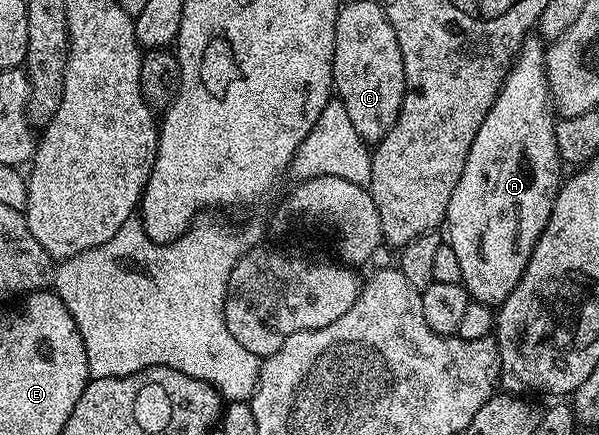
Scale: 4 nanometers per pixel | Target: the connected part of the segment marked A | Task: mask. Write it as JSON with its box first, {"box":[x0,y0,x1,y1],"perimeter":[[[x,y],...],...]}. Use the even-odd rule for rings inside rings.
{"box":[446,37,562,309],"perimeter":[[[529,37],[520,44],[520,53],[509,69],[494,105],[490,105],[490,113],[486,113],[482,129],[478,129],[478,137],[474,137],[474,145],[470,145],[466,169],[462,169],[462,177],[458,177],[454,193],[450,193],[446,241],[454,249],[462,268],[460,282],[475,302],[485,303],[493,309],[499,308],[506,297],[514,293],[518,281],[522,281],[522,273],[526,273],[534,245],[550,221],[556,194],[560,192],[562,160],[556,144],[558,119],[544,68],[545,54],[545,44],[539,38]]]}

